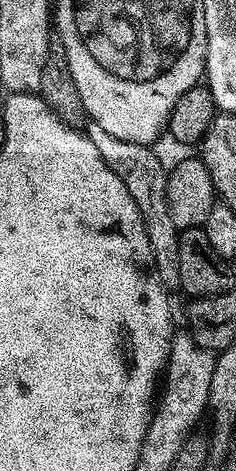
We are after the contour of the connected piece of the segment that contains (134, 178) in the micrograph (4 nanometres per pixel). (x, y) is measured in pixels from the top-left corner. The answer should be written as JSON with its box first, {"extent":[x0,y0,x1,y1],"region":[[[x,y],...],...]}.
{"extent":[83,120,180,291],"region":[[[86,120],[83,125],[86,137],[99,147],[99,155],[108,165],[113,168],[115,175],[127,183],[127,191],[131,191],[131,199],[135,199],[135,207],[139,207],[139,215],[143,215],[143,223],[147,227],[147,239],[151,243],[151,251],[155,259],[157,276],[164,283],[166,290],[173,291],[180,286],[179,279],[179,239],[178,230],[175,227],[175,219],[171,219],[171,211],[167,203],[167,172],[160,166],[152,148],[139,143],[127,143],[123,139],[115,139],[99,123]]]}

